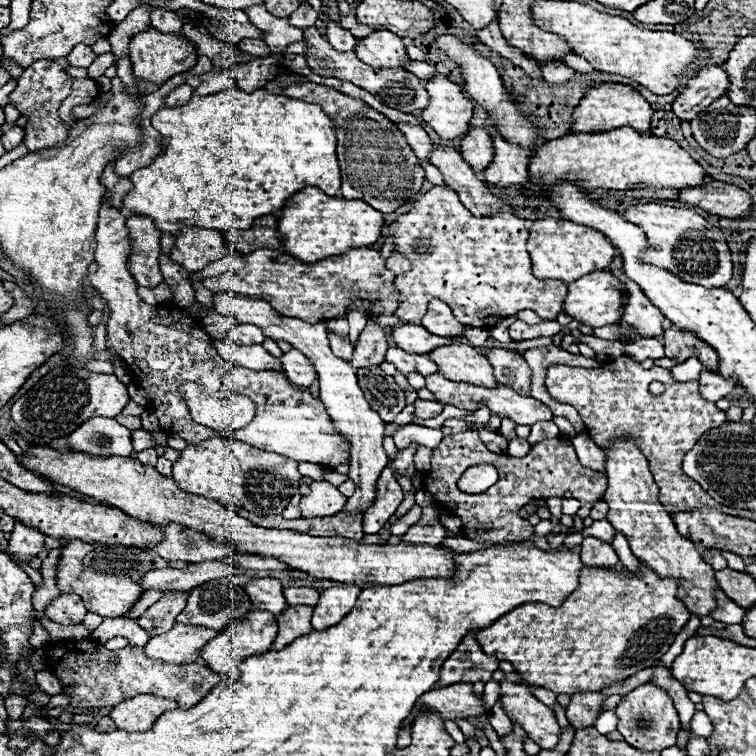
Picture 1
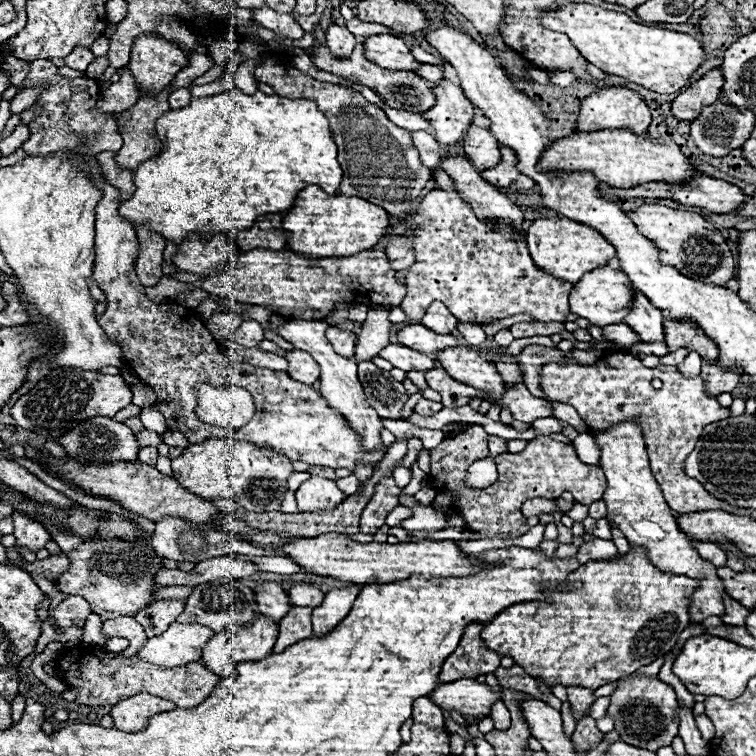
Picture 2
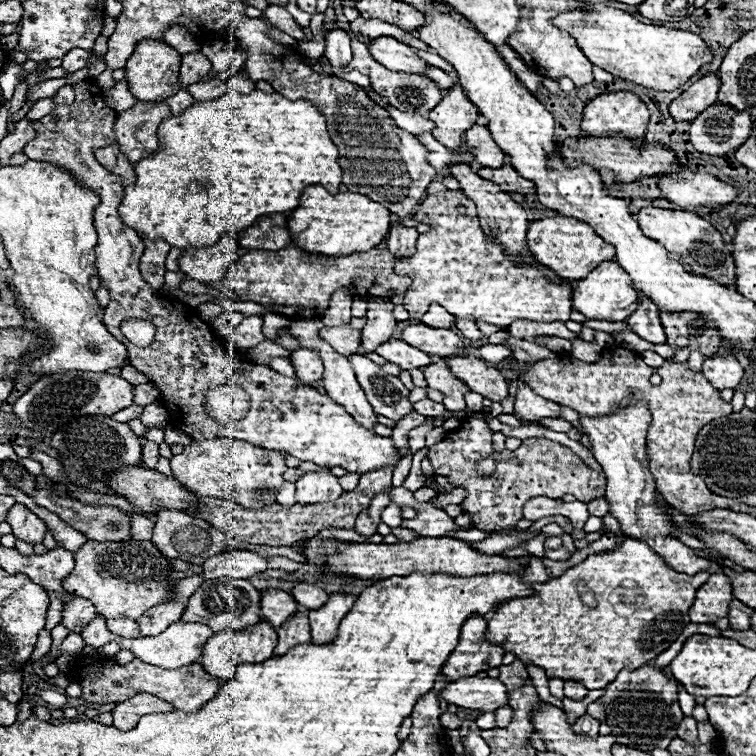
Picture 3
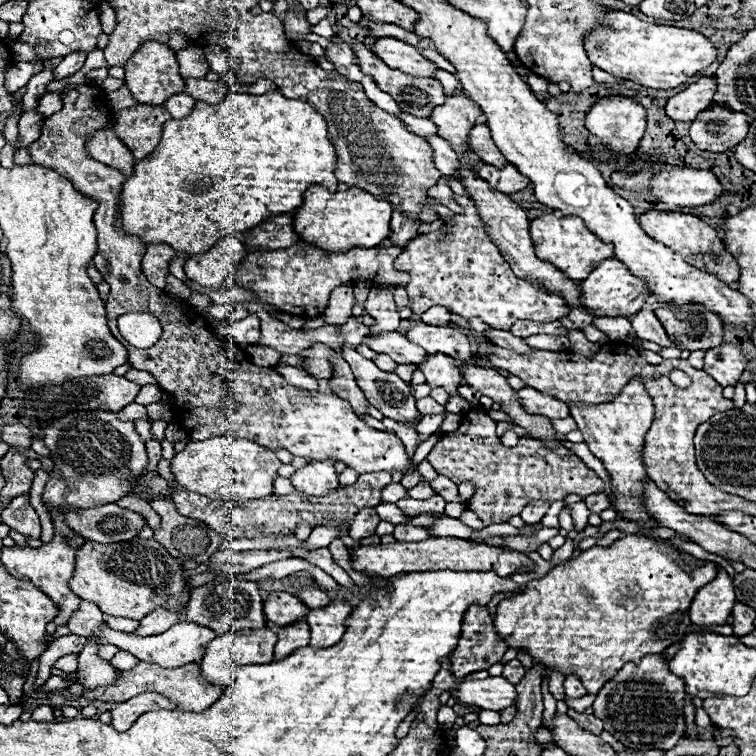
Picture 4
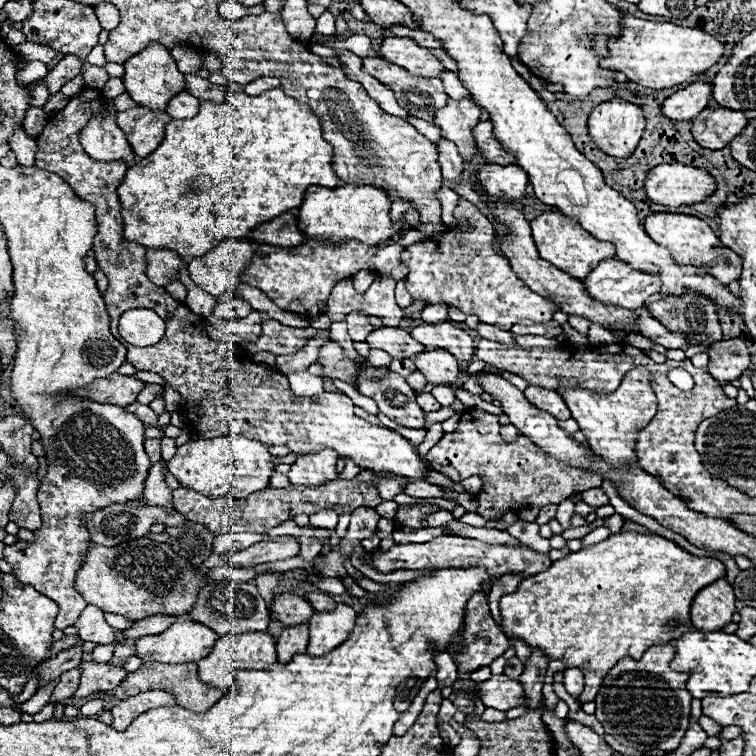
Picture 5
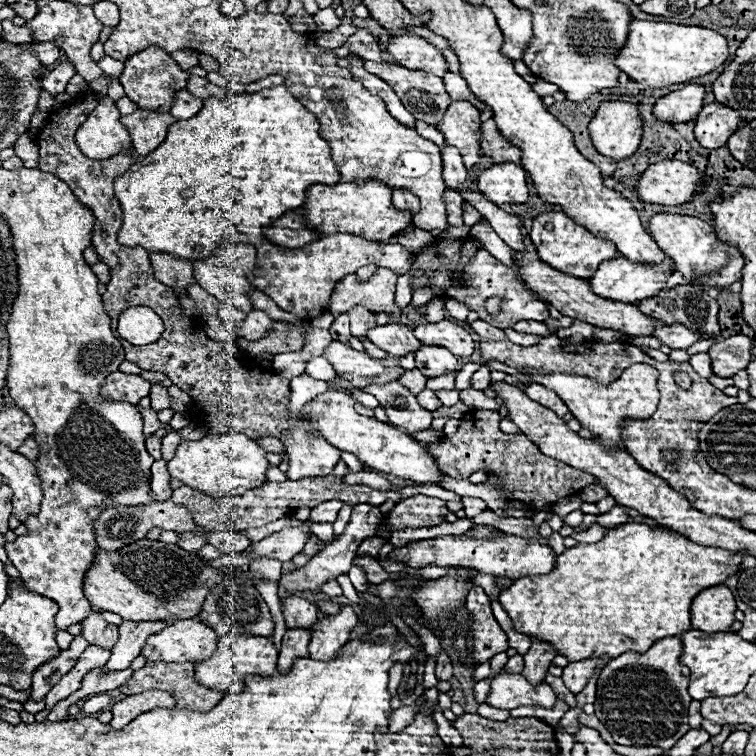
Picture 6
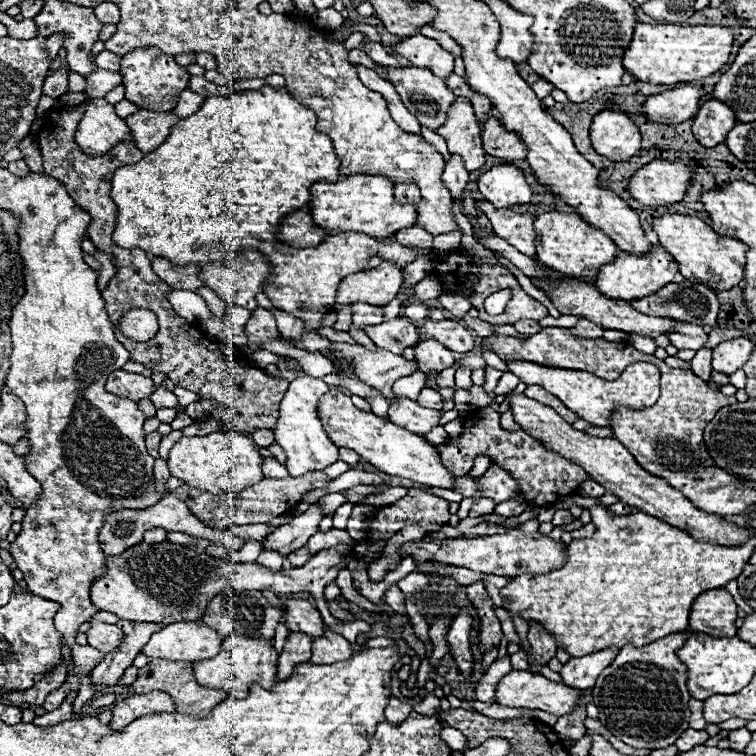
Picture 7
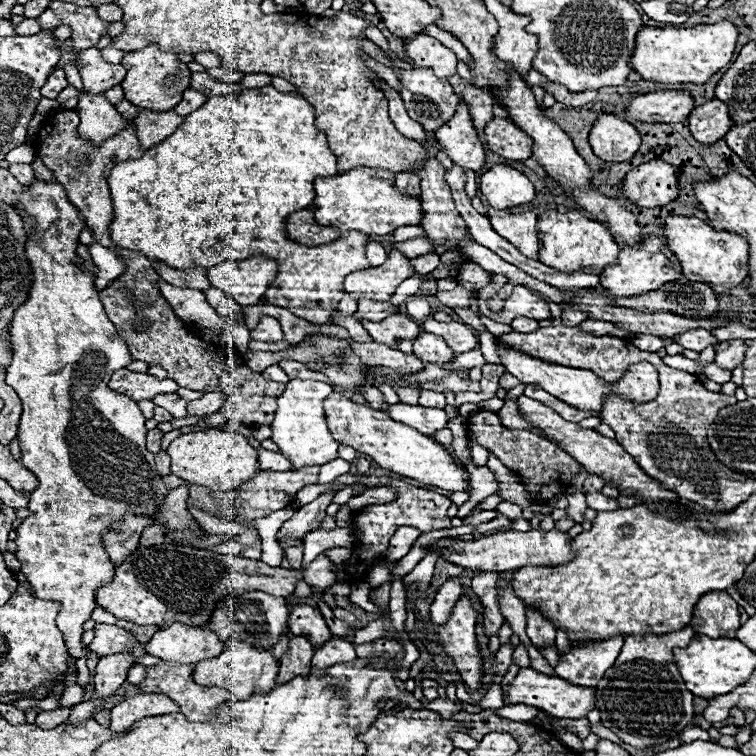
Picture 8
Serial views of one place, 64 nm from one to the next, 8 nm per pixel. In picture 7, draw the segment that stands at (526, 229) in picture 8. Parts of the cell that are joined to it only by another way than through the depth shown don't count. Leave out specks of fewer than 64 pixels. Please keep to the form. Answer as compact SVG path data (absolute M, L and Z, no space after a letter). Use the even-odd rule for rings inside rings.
M480 200L480 208L492 222L494 232L520 250L526 256L536 256L534 246L534 216L532 214L516 214L512 210L496 210L490 202Z

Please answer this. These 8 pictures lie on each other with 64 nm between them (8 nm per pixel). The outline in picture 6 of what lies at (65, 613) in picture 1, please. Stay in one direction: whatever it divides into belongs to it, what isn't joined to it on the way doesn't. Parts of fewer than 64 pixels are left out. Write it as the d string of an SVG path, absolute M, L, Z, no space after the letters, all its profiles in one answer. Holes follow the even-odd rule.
M92 612L84 622L82 636L88 640L88 644L100 646L100 648L112 648L118 642L118 628L114 624L108 624L100 612Z

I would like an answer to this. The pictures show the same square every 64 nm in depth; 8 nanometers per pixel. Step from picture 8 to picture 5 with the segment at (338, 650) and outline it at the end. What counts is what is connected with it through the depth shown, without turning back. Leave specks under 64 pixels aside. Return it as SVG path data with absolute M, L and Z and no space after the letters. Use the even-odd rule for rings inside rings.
M338 604L334 612L314 612L310 622L308 654L324 656L340 646L356 626L356 612L352 606Z

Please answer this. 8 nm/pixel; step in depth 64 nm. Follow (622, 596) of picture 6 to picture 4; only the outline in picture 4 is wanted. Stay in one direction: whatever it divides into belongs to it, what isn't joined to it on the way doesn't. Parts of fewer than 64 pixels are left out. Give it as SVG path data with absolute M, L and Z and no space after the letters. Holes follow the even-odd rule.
M628 534L628 536L622 536L618 540L614 540L610 546L594 546L594 548L588 548L588 550L582 550L578 556L570 558L568 562L564 564L558 564L554 566L546 576L538 578L538 580L530 580L524 590L512 598L506 598L498 604L498 610L496 610L496 618L494 618L494 626L496 626L496 632L500 634L500 638L504 638L508 642L510 648L524 648L532 658L540 658L540 662L544 666L554 666L558 672L562 674L578 674L586 692L588 694L596 694L600 690L600 686L604 686L604 682L608 682L608 678L612 678L612 674L616 674L616 670L620 670L620 666L624 662L640 662L640 658L644 654L656 654L656 652L664 652L672 642L678 642L682 640L682 636L686 634L686 628L692 624L690 618L688 618L688 610L690 610L690 604L696 596L696 592L706 586L708 582L712 582L718 574L718 564L714 562L706 562L702 566L696 566L692 568L692 572L686 572L684 566L678 564L680 560L680 552L676 548L672 548L670 544L666 542L658 542L654 538L646 538L646 536L640 536L640 534Z

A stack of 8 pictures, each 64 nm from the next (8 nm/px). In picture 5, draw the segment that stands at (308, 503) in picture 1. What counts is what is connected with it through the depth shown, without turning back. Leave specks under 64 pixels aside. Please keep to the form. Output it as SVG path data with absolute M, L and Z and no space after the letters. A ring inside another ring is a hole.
M324 448L320 452L296 454L296 462L290 466L288 478L292 484L318 486L320 482L336 480L336 460L338 452L332 448Z

